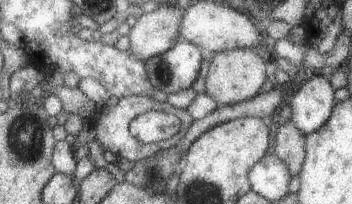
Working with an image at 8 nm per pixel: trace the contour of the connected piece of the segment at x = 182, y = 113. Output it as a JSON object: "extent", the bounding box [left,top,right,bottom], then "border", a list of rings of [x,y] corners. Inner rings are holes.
{"extent":[89,95,193,163],"border":[[[127,95],[126,97],[120,98],[118,103],[114,107],[111,107],[108,112],[98,108],[89,118],[89,122],[96,131],[95,140],[101,144],[104,150],[111,151],[116,157],[120,156],[120,158],[126,158],[127,160],[133,160],[135,163],[138,163],[139,161],[148,159],[157,152],[169,149],[174,144],[177,144],[186,135],[186,130],[190,127],[193,120],[189,113],[187,113],[187,109],[175,108],[167,102],[160,103],[150,96]],[[147,111],[163,111],[176,116],[180,120],[180,129],[173,137],[169,137],[164,141],[157,141],[156,143],[141,142],[133,136],[133,133],[130,131],[130,124],[132,120],[135,120],[135,118]]]}

